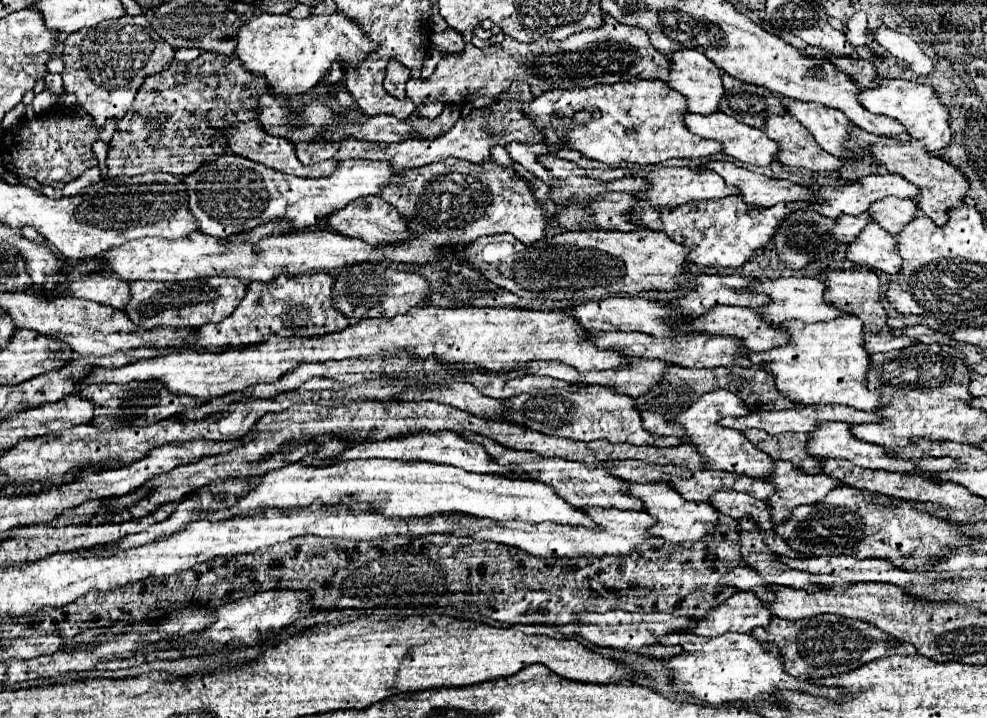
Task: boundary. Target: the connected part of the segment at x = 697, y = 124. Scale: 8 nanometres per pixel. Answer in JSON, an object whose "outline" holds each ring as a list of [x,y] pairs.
{"outline":[[[688,113],[686,115],[686,127],[704,137],[704,139],[716,139],[724,145],[724,153],[738,159],[738,161],[744,161],[744,163],[750,163],[750,165],[760,165],[760,167],[768,167],[770,163],[776,161],[776,153],[778,153],[778,143],[774,143],[764,131],[756,129],[756,127],[750,127],[750,125],[744,125],[744,123],[738,123],[734,117],[728,117],[724,113],[716,113],[716,115],[694,115],[694,113]]]}

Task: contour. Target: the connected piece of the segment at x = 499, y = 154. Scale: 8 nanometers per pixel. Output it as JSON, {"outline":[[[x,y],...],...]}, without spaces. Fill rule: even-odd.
{"outline":[[[494,145],[494,147],[490,149],[490,153],[492,153],[492,157],[494,157],[494,161],[496,161],[498,165],[502,165],[502,167],[512,167],[512,165],[514,165],[514,161],[510,159],[510,153],[508,153],[502,145]]]}

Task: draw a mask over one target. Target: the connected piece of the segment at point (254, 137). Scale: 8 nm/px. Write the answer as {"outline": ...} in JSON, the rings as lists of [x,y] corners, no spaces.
{"outline":[[[246,121],[246,123],[234,123],[230,125],[230,135],[228,135],[228,145],[236,155],[248,157],[252,161],[264,163],[266,167],[278,169],[282,173],[288,175],[298,175],[298,177],[322,177],[322,175],[330,175],[334,173],[334,167],[338,167],[340,161],[330,159],[330,161],[322,161],[322,163],[314,163],[314,165],[304,165],[300,163],[300,159],[294,155],[294,143],[290,143],[284,137],[276,137],[266,133],[260,125],[254,125],[254,121]]]}

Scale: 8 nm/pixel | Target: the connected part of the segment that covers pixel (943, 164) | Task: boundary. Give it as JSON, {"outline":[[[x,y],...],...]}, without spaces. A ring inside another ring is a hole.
{"outline":[[[886,139],[884,143],[870,145],[870,153],[890,173],[902,175],[904,179],[908,179],[910,183],[914,183],[922,189],[922,193],[916,197],[916,203],[936,225],[948,223],[946,213],[950,211],[950,207],[956,207],[958,203],[962,203],[968,189],[970,189],[970,179],[966,179],[966,175],[962,175],[962,171],[958,171],[958,167],[950,165],[948,161],[944,161],[940,157],[930,155],[922,147],[922,143],[918,143],[918,141],[902,143],[902,141],[896,141],[896,139]]]}

